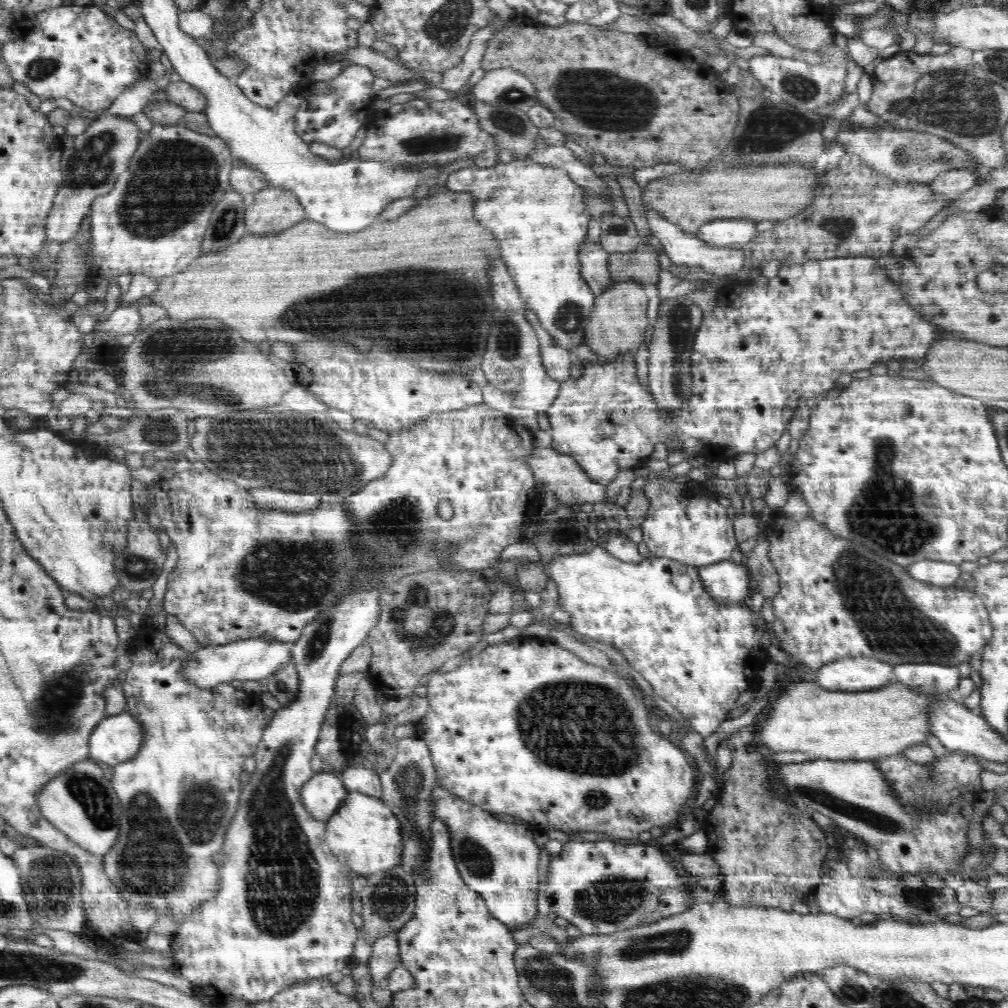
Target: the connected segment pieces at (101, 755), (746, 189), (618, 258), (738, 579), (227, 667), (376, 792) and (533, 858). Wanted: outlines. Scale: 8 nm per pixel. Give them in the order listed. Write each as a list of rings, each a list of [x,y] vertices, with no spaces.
[[[128,711],[107,715],[90,735],[89,758],[103,766],[115,766],[130,760],[141,749],[144,738],[144,728]]]
[[[794,158],[786,164],[749,166],[742,170],[682,170],[646,184],[641,192],[645,208],[655,210],[661,218],[695,238],[703,224],[716,219],[749,218],[756,223],[786,220],[811,203],[817,187],[825,183],[825,174],[816,166],[805,166]]]
[[[641,243],[634,252],[612,252],[608,259],[609,277],[615,283],[632,282],[639,283],[651,290],[659,281],[661,272],[658,264],[658,253],[648,243]]]
[[[730,559],[698,568],[699,580],[713,600],[720,603],[749,601],[753,594],[748,568]]]
[[[263,638],[237,640],[222,645],[206,645],[191,653],[182,668],[182,675],[200,689],[209,689],[220,683],[230,683],[232,680],[259,681],[272,676],[277,670],[292,662],[292,647],[293,643]]]
[[[364,764],[358,766],[349,766],[339,774],[344,787],[349,792],[361,792],[367,796],[374,796],[382,800],[383,788],[379,773],[375,770],[364,767]]]
[[[436,780],[431,790],[433,818],[447,824],[450,833],[450,844],[455,865],[460,876],[471,891],[477,892],[490,911],[490,914],[503,922],[510,932],[518,927],[531,923],[538,915],[538,884],[540,884],[540,849],[534,843],[532,829],[520,821],[508,823],[496,819],[491,813],[482,810],[475,804],[465,802],[454,796]]]

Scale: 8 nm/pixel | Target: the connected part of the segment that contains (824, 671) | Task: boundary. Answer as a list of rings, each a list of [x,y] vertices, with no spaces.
[[[845,657],[822,666],[814,674],[812,683],[830,691],[867,691],[887,685],[892,671],[890,664],[874,658]]]

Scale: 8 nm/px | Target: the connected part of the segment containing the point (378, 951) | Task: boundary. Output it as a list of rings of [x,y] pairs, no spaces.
[[[397,932],[376,938],[373,941],[373,951],[367,961],[374,988],[384,985],[384,981],[398,963],[400,963],[400,955]]]

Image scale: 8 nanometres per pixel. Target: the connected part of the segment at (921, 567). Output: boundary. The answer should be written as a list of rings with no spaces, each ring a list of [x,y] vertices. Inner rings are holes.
[[[920,560],[920,562],[914,562],[908,568],[908,572],[918,582],[936,587],[946,587],[958,580],[961,570],[960,565],[954,563]]]

